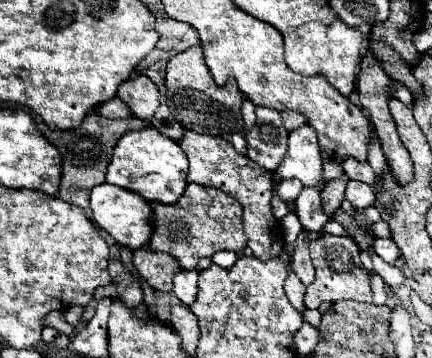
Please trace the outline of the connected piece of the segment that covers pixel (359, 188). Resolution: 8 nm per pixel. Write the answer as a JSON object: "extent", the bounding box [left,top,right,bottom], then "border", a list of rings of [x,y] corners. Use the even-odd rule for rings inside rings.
{"extent":[345,181,375,209],"border":[[[349,181],[349,183],[347,183],[347,191],[345,191],[345,199],[347,199],[355,209],[371,207],[373,201],[375,201],[375,191],[373,191],[371,185],[367,185],[367,183]]]}

